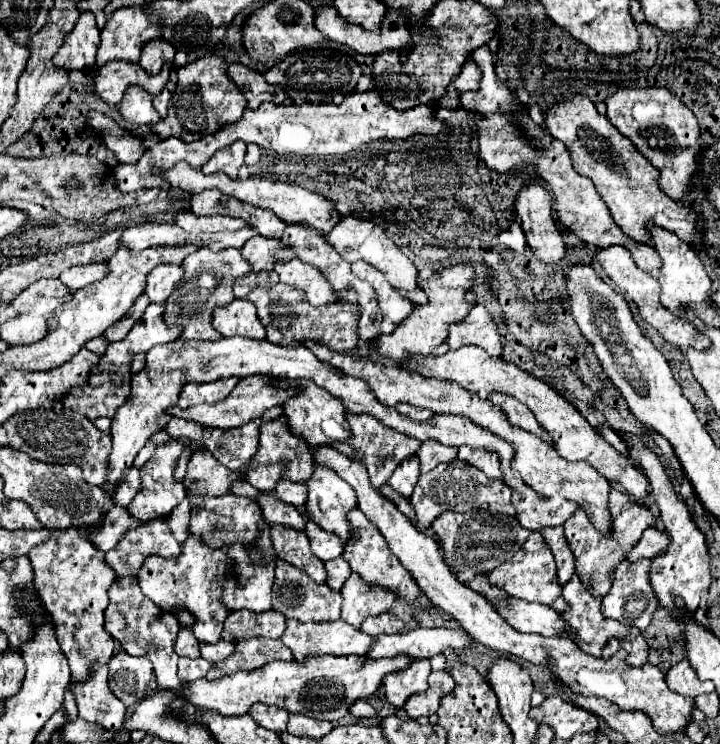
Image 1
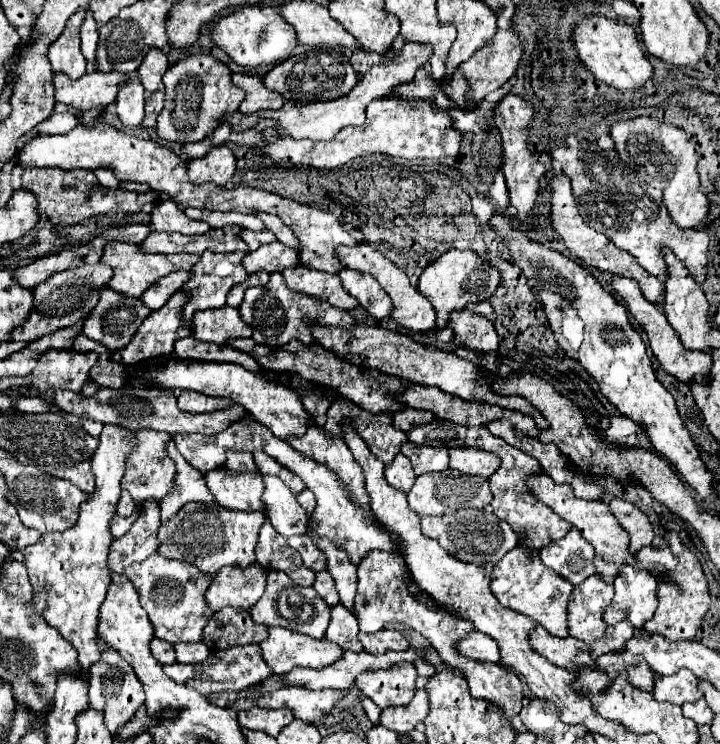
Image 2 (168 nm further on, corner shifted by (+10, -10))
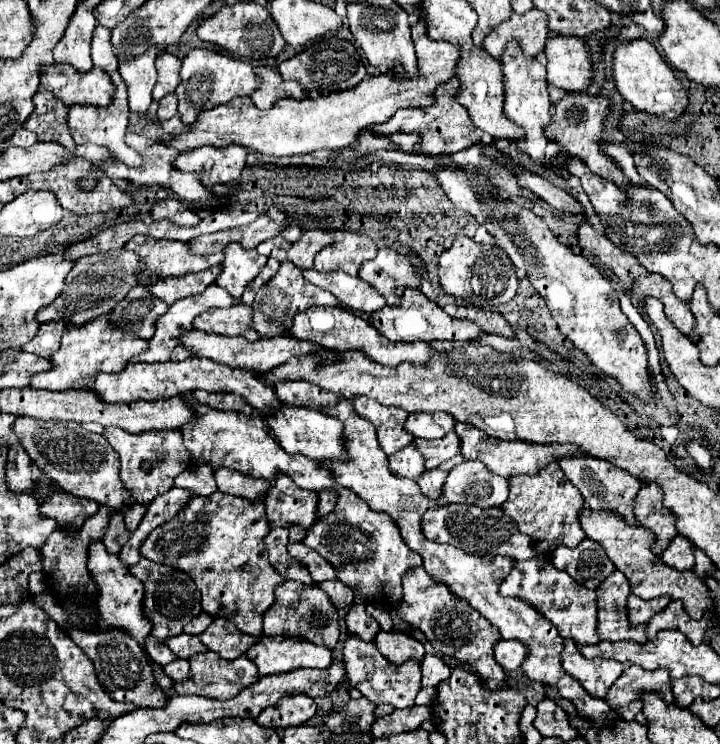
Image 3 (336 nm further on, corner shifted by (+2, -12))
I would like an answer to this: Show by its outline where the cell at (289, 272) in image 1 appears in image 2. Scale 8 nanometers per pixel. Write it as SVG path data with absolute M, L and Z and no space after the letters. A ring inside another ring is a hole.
M301 264L295 268L283 270L281 274L285 278L285 284L291 290L307 294L319 302L329 302L331 306L341 308L341 310L353 310L355 306L359 306L359 302L343 290L337 274L317 272L317 270L305 268Z

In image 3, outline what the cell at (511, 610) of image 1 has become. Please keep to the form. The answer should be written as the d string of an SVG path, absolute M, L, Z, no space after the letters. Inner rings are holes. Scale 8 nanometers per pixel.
M565 640L561 662L565 672L571 674L593 698L605 698L607 690L623 674L623 664L613 660L587 660L581 656L573 640Z

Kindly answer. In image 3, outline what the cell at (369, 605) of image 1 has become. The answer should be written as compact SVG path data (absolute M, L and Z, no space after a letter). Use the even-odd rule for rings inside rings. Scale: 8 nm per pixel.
M349 636L345 646L345 672L349 678L349 684L357 688L367 700L373 704L393 704L395 708L411 708L415 702L417 692L421 690L421 668L419 662L405 662L401 666L391 664L375 644L357 640L355 636Z

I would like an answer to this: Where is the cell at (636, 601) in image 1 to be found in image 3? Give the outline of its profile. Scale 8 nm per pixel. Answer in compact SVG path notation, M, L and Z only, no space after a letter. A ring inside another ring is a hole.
M629 596L627 608L629 608L629 620L633 626L647 624L657 612L665 610L665 606L671 602L669 596L659 596L651 600L641 600L639 596Z

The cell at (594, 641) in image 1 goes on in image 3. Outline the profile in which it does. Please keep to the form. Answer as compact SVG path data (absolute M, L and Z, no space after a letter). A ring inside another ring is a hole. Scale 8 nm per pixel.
M615 570L607 580L597 588L597 606L599 606L599 636L609 642L617 640L635 640L647 642L645 626L631 626L627 618L627 598L631 588L623 572Z

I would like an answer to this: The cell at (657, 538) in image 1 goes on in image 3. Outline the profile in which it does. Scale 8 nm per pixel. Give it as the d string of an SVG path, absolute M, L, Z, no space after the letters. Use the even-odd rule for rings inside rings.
M677 536L669 548L659 554L659 558L669 564L671 568L683 572L683 570L693 570L695 566L695 556L693 556L693 544L685 536Z

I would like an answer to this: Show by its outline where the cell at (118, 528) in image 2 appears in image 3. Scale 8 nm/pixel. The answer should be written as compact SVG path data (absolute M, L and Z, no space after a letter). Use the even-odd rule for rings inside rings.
M115 512L111 514L111 520L109 520L109 526L107 526L107 532L105 536L101 538L101 542L105 544L105 548L111 552L111 554L119 554L119 550L123 548L123 544L129 540L129 530L125 528L123 524L123 514L121 512Z

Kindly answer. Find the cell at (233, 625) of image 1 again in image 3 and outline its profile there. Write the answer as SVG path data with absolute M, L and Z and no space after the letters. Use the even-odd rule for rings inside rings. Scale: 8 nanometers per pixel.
M215 618L199 638L211 652L217 652L223 660L239 658L249 650L249 646L253 646L259 640L253 636L245 636L243 632L237 632L237 628L229 624L229 620L221 618Z

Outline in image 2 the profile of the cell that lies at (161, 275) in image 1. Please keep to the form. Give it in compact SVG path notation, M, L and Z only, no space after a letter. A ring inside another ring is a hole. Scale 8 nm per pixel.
M177 270L173 274L167 274L165 278L159 278L153 286L149 286L149 290L145 290L145 294L141 296L141 302L151 308L151 310L157 310L161 308L167 298L171 294L175 294L183 284L185 280L189 280L189 272L187 270Z

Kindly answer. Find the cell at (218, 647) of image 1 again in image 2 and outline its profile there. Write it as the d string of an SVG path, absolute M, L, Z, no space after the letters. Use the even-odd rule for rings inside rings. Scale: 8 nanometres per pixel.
M203 642L175 646L175 652L177 652L177 662L191 664L191 666L195 666L199 662L205 662L207 656L209 656L209 648Z

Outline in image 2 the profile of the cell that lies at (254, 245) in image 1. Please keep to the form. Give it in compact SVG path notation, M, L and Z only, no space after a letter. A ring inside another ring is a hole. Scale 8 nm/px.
M275 240L271 244L263 244L255 252L247 252L245 258L241 260L241 264L247 270L247 274L253 274L257 270L265 270L267 274L273 274L273 272L281 272L285 268L297 266L299 254L297 254L297 250L287 248Z

